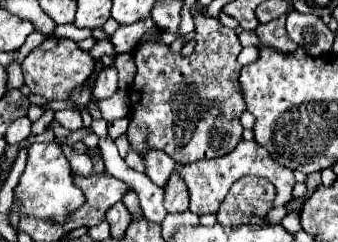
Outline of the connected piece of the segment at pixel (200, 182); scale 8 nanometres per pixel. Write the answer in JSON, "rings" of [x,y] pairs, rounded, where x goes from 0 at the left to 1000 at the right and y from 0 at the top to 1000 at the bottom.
{"rings":[[[713,579],[689,628],[654,645],[654,653],[630,653],[630,661],[589,661],[553,686],[530,686],[518,702],[559,769],[559,802],[565,802],[565,843],[559,868],[583,893],[595,884],[618,884],[618,876],[642,876],[648,843],[660,835],[660,818],[672,810],[678,777],[689,752],[701,752],[713,727],[725,719],[760,719],[760,727],[784,727],[808,752],[808,769],[820,777],[820,810],[814,810],[814,851],[843,851],[861,826],[861,793],[873,769],[873,736],[867,736],[867,702],[820,678],[796,628],[784,628],[784,612],[772,612],[772,595],[760,595],[754,579]]]}

